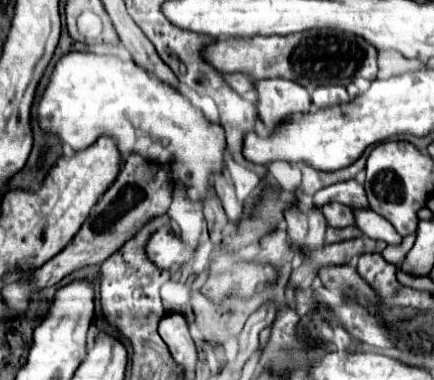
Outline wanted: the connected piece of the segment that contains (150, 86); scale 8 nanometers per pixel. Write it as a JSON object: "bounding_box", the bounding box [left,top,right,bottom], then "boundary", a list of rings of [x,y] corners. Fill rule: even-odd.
{"bounding_box":[38,51,226,201],"boundary":[[[70,51],[62,55],[54,63],[54,71],[50,75],[48,87],[38,105],[38,125],[44,133],[56,133],[58,139],[72,147],[74,151],[86,149],[98,137],[108,135],[116,139],[122,155],[138,151],[144,157],[152,157],[154,161],[168,161],[172,167],[172,179],[182,181],[186,185],[186,193],[190,201],[200,201],[210,185],[210,175],[220,171],[222,151],[226,147],[224,131],[220,125],[210,123],[202,111],[194,109],[190,101],[174,87],[150,77],[142,67],[134,65],[134,61],[122,61],[114,55],[98,55],[86,51]]]}

